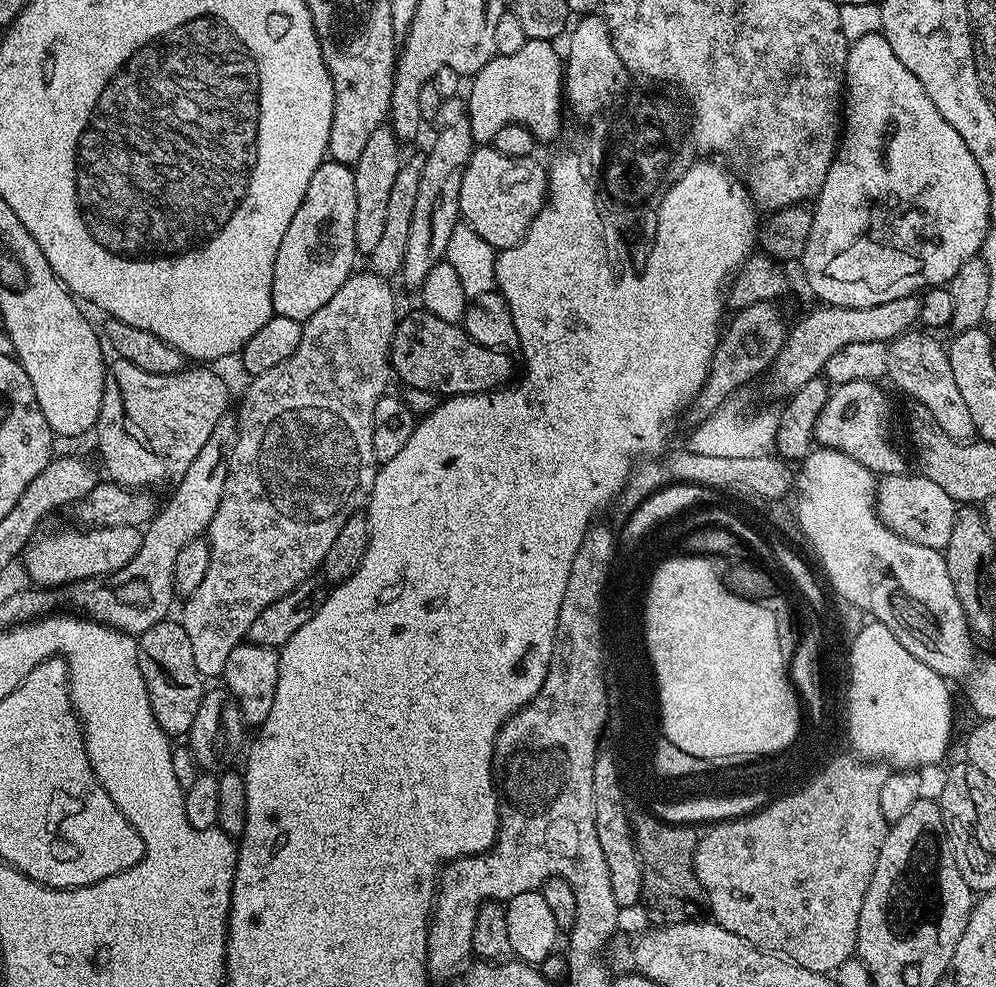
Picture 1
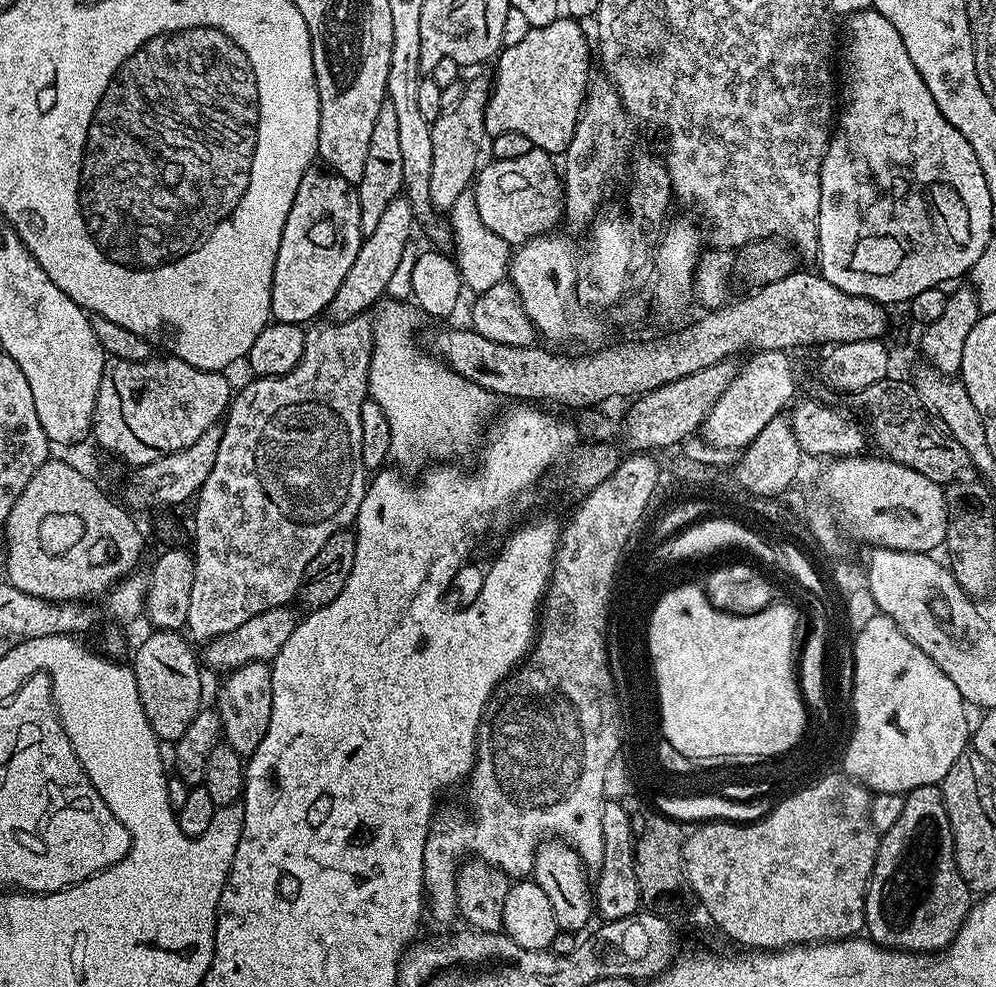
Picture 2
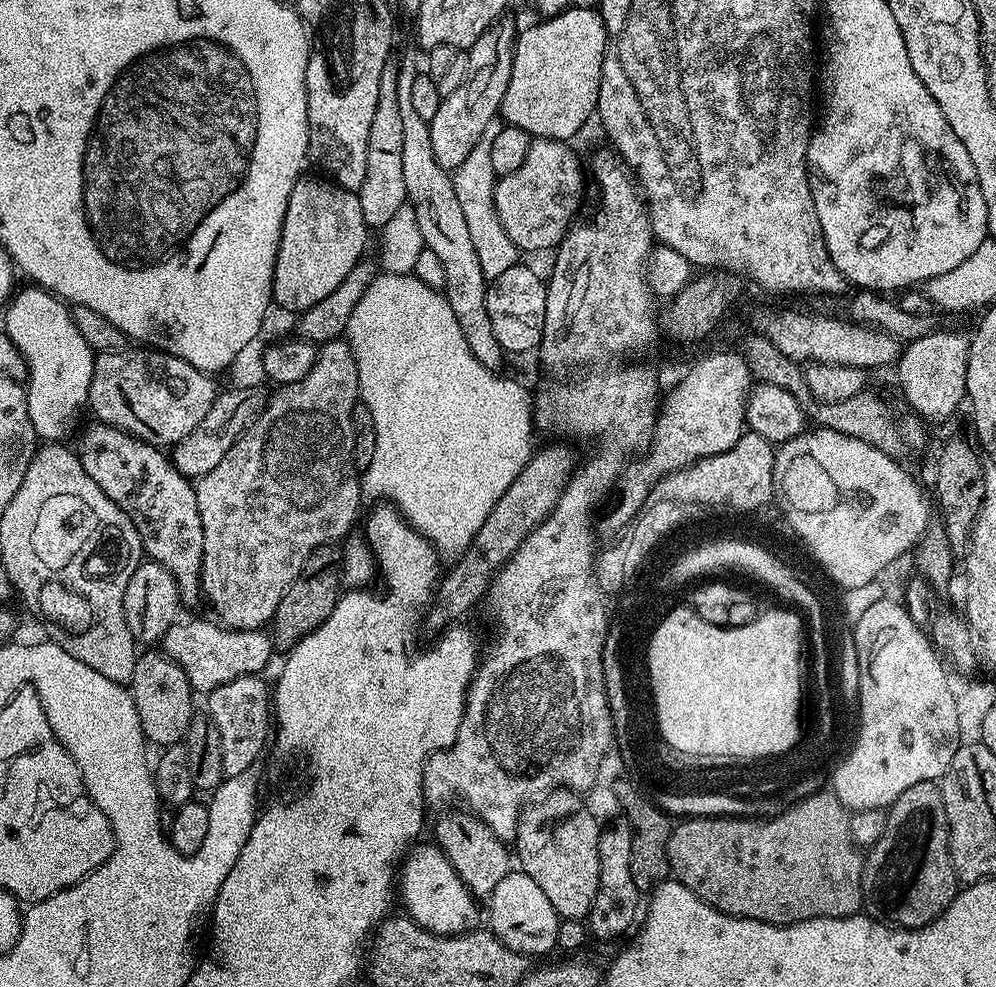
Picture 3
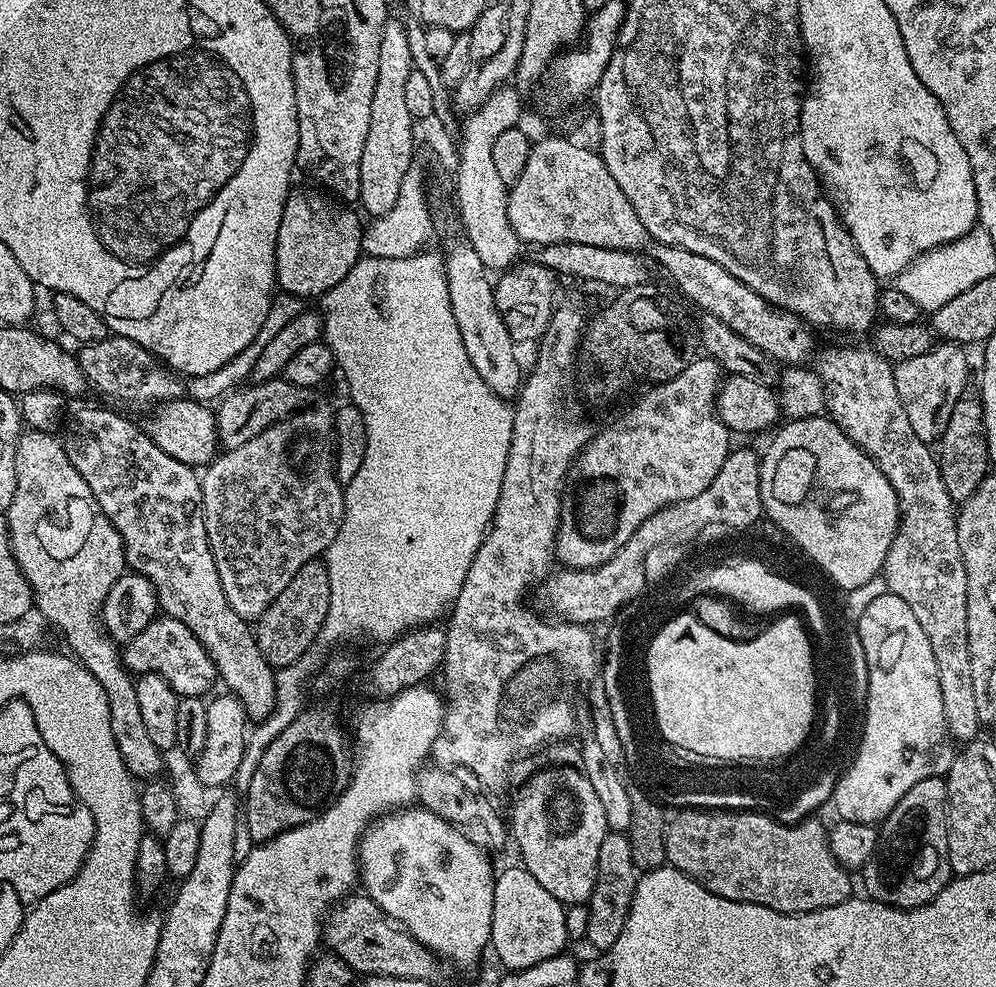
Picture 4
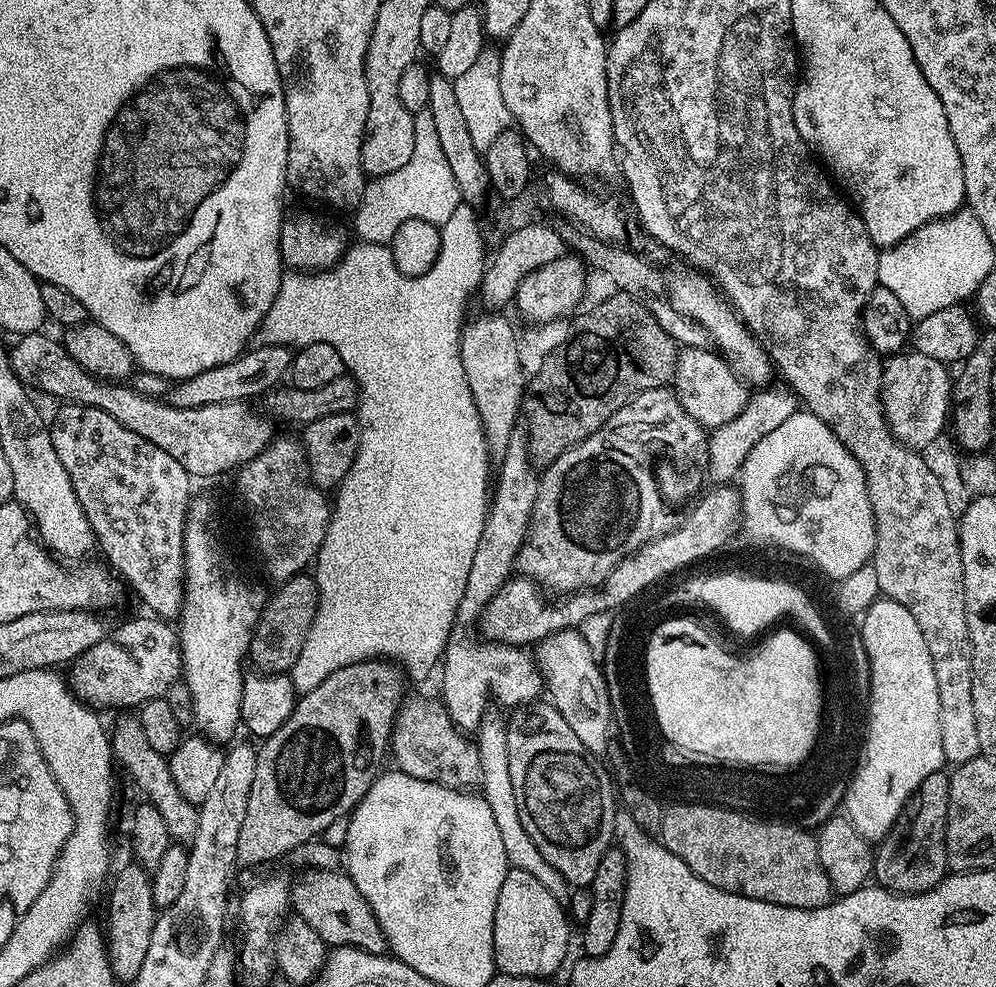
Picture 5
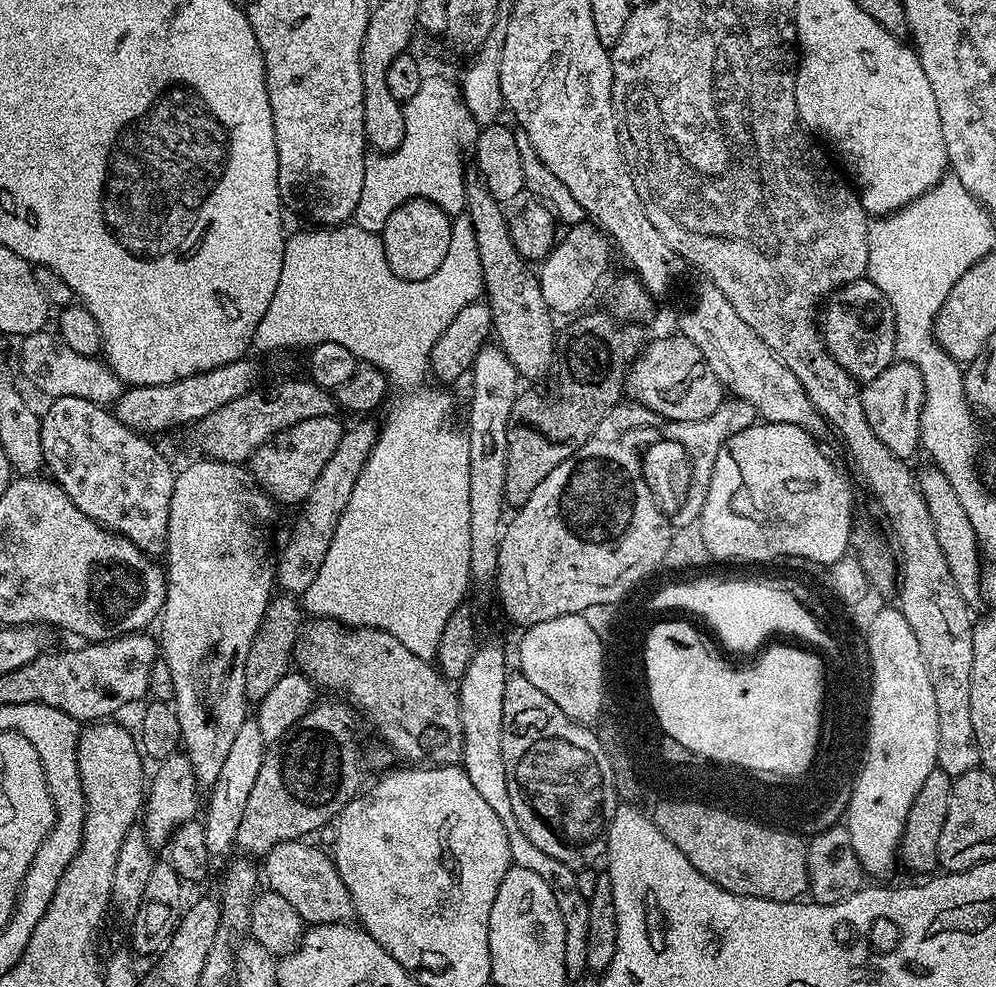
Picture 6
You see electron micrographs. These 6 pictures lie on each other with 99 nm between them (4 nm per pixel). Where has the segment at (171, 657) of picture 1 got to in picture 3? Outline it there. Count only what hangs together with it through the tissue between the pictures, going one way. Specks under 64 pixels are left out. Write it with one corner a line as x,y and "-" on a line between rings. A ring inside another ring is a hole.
163,650
141,651
136,657
130,691
134,706
138,710
145,741
149,745
178,744
187,737
188,727
194,715
194,689
176,660
171,660

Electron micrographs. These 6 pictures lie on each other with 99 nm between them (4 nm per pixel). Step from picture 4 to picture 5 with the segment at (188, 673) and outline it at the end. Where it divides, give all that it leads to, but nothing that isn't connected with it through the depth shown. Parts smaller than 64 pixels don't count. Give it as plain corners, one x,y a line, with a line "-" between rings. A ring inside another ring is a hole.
143,615
118,625
113,632
111,629
103,640
72,661
72,673
67,673
66,679
79,700
97,710
132,710
147,700
161,699
168,687
181,679
182,658
177,629
173,625
171,628
167,619

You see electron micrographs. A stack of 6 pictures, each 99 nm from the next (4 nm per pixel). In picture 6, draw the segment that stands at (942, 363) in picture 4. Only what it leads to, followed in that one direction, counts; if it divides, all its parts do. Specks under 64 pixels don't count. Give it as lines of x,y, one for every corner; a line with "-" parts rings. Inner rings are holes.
896,360
878,378
867,381
860,389
862,410
866,410
866,422
874,430
878,442
900,460
911,461
920,445
919,415
922,414
924,388
922,374
914,365
905,360

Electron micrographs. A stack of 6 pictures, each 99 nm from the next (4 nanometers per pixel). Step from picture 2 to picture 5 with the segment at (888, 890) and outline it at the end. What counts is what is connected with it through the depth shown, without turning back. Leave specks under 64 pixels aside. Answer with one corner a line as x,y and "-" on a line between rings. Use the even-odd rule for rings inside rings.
941,770
922,778
918,790
898,814
894,826
879,841
874,852
874,880
892,892
911,894
928,892
949,871
946,854
946,826
950,802
950,776

